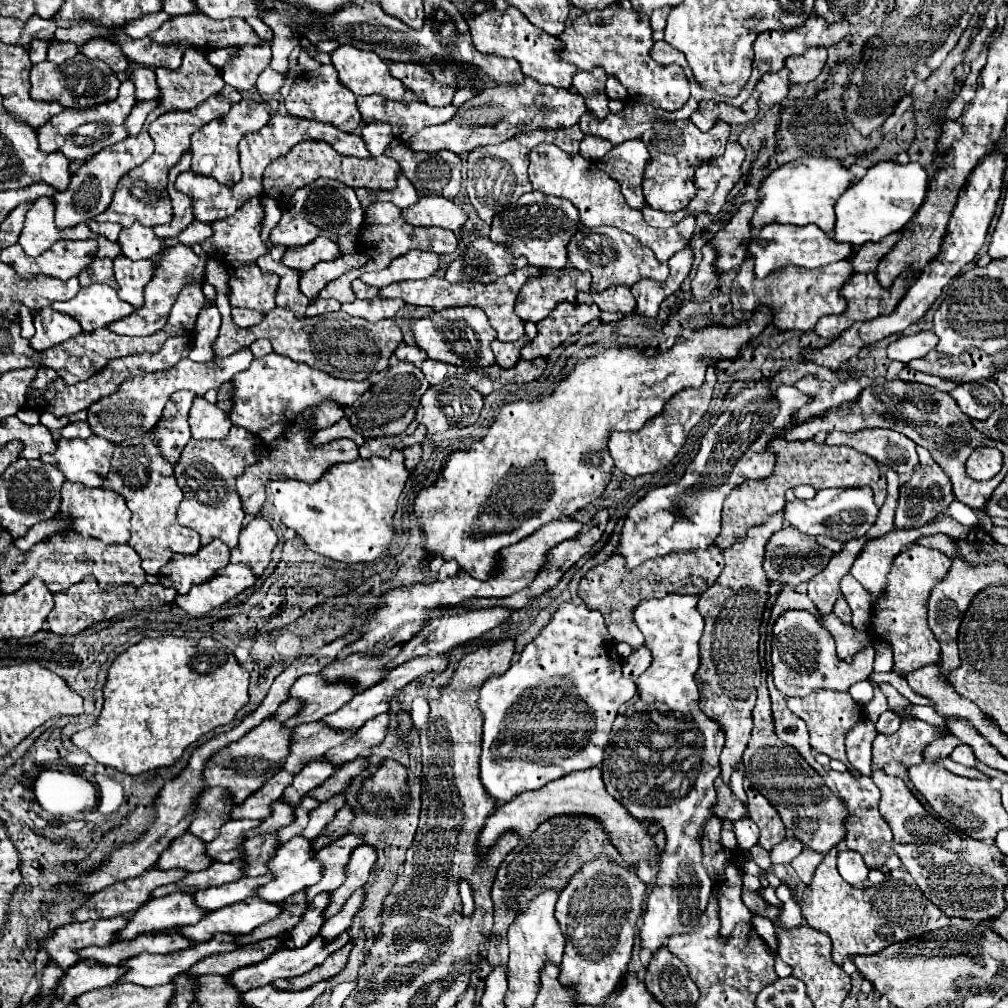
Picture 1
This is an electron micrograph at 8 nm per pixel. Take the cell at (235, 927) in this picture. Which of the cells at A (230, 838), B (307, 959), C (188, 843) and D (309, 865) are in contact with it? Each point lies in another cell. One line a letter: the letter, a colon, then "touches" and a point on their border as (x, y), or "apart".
A: apart
B: apart
C: apart
D: touches (266, 900)

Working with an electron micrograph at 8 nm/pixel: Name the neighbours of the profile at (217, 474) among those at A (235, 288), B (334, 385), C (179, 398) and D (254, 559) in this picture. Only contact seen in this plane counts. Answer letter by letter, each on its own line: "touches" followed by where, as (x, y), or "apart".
A: apart
B: touches (245, 428)
C: touches (181, 452)
D: touches (238, 538)

